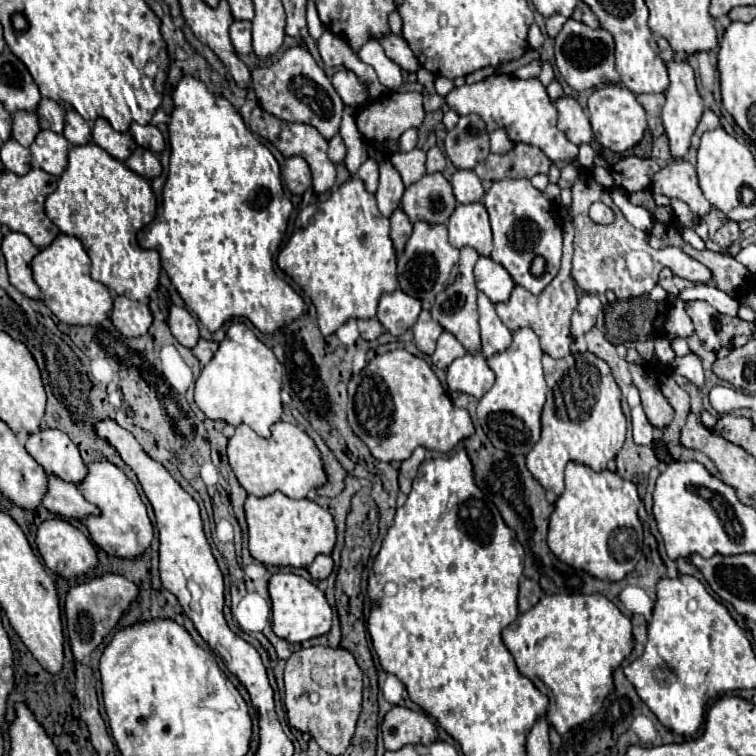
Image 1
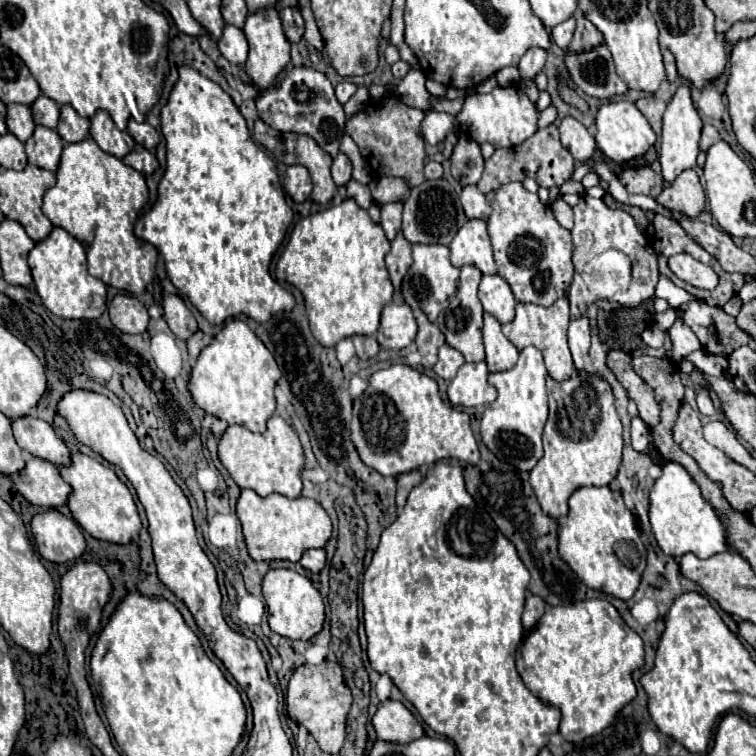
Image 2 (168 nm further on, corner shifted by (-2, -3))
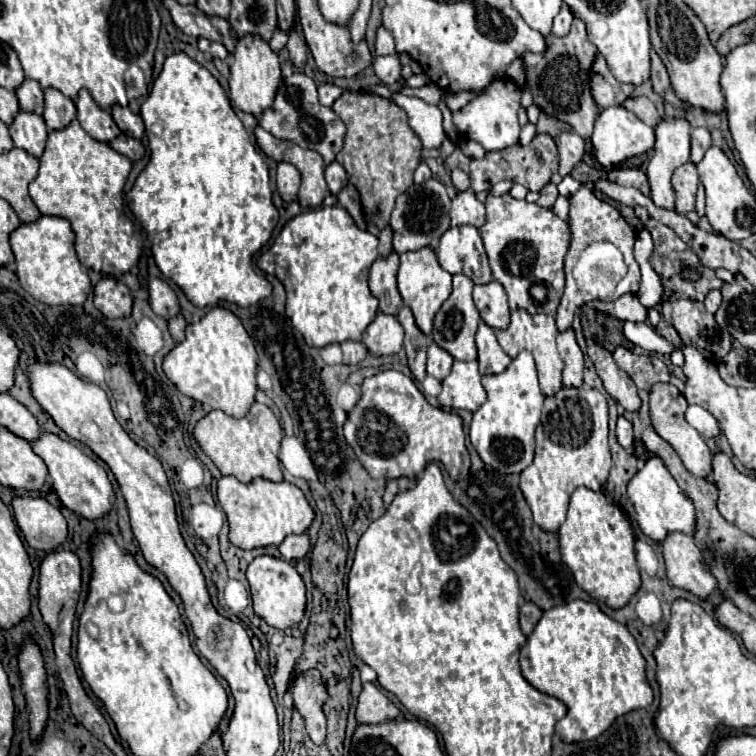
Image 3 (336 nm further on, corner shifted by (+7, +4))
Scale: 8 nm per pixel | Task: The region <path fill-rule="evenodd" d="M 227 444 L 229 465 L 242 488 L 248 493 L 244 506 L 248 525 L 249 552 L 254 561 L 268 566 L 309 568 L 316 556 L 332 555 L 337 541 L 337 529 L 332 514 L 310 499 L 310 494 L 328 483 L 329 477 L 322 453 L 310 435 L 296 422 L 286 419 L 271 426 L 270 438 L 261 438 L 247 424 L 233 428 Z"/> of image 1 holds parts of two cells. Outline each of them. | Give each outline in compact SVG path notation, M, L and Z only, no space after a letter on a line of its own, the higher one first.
M286 419L271 426L270 438L261 438L247 424L233 428L227 444L229 465L242 488L251 496L264 497L282 492L295 500L310 497L310 494L328 483L329 477L322 453L310 435L296 422Z
M279 491L264 497L249 495L244 509L249 552L254 561L267 567L292 566L308 569L316 556L332 555L334 551L337 541L334 517L310 497L295 500Z

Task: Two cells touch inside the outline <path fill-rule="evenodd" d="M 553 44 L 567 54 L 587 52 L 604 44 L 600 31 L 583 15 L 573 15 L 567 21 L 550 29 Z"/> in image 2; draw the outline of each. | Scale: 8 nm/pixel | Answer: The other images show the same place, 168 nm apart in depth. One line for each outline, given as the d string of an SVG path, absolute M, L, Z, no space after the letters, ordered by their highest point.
M577 15L577 27L574 36L565 52L567 54L575 54L580 52L587 52L595 47L604 44L604 38L600 31L593 26L591 21L585 19L583 15Z
M573 15L567 21L563 21L563 23L559 23L556 27L551 28L550 34L553 44L558 45L562 50L566 50L568 44L570 44L573 39L576 27L577 15Z

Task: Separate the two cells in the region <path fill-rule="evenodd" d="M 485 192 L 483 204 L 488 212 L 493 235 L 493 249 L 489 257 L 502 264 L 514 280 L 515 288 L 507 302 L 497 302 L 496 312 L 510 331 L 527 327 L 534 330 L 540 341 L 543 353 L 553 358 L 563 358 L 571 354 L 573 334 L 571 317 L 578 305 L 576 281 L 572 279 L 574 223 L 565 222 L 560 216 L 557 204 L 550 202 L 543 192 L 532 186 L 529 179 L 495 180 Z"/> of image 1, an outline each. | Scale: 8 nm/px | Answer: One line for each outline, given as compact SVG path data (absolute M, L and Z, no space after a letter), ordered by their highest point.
M529 179L495 180L485 192L483 204L488 212L493 235L489 257L502 264L515 285L539 294L556 277L563 256L563 219L557 204L532 186Z
M570 220L563 221L563 256L561 257L561 266L556 277L543 288L542 292L535 295L526 288L515 285L507 302L497 302L496 312L500 320L510 331L516 331L518 328L527 327L534 330L540 341L543 353L553 358L563 358L571 354L571 345L573 334L571 332L571 317L578 305L578 296L576 291L576 281L572 279L572 261L573 261L573 240L575 235L574 223Z

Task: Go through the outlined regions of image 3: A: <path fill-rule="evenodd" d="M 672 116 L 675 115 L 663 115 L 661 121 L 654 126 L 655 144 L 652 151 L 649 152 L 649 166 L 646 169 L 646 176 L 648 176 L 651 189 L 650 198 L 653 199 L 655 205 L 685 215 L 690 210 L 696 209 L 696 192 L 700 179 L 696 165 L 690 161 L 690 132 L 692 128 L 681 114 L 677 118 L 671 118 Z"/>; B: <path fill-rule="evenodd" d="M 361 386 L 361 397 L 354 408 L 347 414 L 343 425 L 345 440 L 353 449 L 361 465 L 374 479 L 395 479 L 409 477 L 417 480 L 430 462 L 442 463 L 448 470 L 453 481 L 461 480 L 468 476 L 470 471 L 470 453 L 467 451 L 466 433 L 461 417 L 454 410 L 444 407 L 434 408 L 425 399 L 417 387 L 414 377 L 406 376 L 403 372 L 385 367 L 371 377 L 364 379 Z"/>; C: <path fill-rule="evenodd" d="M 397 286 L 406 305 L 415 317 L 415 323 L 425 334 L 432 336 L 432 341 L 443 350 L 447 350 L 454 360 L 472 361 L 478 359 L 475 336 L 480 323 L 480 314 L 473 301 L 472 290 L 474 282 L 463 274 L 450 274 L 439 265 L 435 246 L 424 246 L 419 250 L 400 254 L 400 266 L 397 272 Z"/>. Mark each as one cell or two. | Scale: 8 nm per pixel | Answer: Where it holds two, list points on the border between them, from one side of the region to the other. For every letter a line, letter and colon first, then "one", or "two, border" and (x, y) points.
A: two, border (690, 161), (682, 163), (672, 173), (670, 186), (673, 190), (674, 209)
B: one
C: two, border (452, 275), (451, 291), (434, 313), (430, 334)

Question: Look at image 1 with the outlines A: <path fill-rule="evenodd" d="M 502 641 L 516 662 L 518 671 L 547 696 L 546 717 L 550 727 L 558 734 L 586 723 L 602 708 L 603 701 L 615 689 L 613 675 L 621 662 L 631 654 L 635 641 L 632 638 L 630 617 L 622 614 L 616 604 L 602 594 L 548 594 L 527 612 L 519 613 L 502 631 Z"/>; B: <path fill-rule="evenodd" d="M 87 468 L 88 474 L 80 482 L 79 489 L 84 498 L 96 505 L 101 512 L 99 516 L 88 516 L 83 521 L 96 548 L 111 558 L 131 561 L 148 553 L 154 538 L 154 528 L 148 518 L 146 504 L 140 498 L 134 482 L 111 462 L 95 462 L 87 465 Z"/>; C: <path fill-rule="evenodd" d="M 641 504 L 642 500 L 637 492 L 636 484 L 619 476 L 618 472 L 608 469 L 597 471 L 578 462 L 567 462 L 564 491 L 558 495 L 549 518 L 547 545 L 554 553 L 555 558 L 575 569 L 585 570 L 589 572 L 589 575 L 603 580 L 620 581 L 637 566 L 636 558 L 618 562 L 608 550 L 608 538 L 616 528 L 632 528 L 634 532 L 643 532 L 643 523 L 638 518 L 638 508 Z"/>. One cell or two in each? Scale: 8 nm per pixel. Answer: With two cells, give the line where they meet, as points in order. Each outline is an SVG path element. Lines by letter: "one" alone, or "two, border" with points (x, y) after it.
A: one
B: one
C: one

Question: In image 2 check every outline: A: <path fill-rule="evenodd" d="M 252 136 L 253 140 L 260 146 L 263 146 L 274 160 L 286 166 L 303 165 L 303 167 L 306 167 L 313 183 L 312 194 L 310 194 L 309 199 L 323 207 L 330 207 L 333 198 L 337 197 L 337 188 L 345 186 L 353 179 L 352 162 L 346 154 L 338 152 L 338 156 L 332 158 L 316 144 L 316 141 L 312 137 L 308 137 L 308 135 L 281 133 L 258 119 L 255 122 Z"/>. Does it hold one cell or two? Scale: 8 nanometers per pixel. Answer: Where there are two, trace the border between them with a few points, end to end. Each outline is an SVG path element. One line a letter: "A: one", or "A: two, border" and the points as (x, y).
A: two, border (333, 158), (330, 166), (330, 175), (337, 187)

